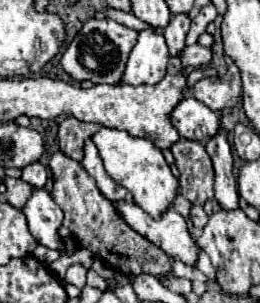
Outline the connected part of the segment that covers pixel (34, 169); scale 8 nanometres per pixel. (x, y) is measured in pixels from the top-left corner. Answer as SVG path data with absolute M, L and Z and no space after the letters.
M32 162L22 170L22 178L28 184L32 184L34 188L42 188L46 184L46 180L48 180L48 172L40 162Z

